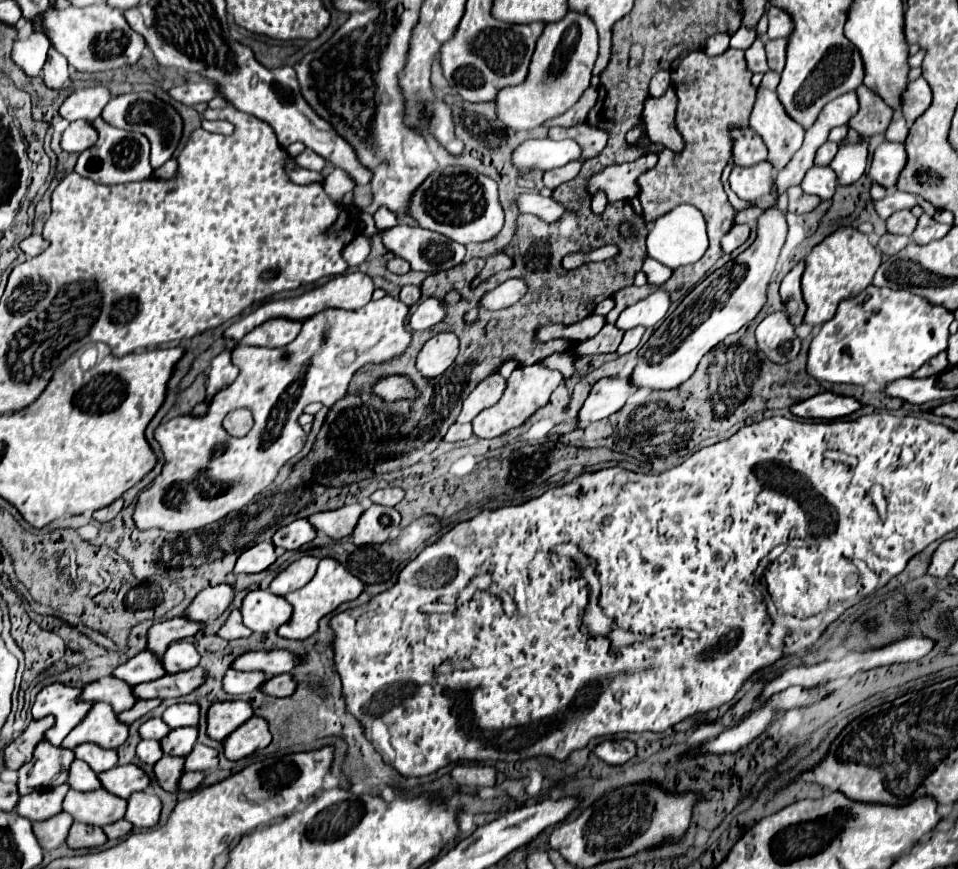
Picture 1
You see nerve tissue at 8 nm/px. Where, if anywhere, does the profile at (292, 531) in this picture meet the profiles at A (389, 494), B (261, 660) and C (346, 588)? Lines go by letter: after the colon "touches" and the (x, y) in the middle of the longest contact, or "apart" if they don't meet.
A: apart
B: apart
C: apart

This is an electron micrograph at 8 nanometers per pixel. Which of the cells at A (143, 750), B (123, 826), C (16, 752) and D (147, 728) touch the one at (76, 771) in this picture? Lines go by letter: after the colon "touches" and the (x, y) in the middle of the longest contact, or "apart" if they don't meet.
A: apart
B: apart
C: apart
D: apart

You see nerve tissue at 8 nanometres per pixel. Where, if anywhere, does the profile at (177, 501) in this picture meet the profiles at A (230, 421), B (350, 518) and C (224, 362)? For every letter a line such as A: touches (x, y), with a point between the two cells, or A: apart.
A: touches (231, 411)
B: apart
C: touches (234, 380)

